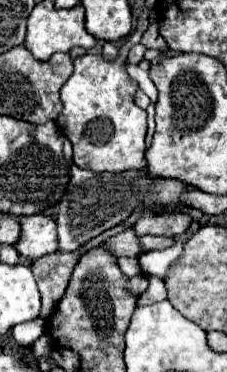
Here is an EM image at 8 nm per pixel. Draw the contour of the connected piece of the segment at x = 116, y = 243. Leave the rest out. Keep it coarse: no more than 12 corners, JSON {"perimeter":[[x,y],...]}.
{"perimeter":[[132,228],[110,236],[104,244],[114,256],[138,258],[140,238]]}

